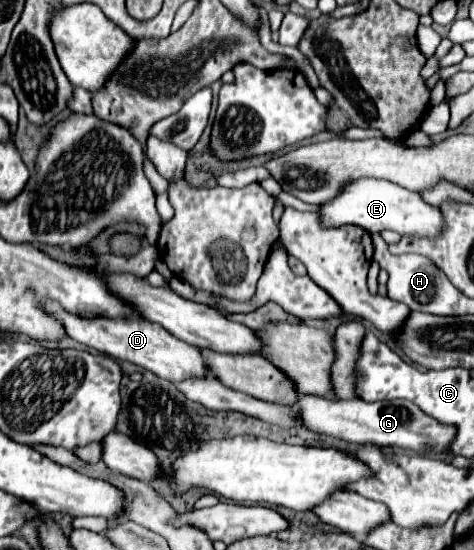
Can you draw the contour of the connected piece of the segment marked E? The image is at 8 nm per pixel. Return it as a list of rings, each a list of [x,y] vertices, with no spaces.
[[[357,180],[349,184],[335,200],[325,202],[319,210],[323,226],[343,226],[343,224],[355,224],[365,228],[367,232],[383,232],[393,230],[401,236],[423,236],[423,238],[435,238],[445,232],[445,216],[439,206],[427,204],[419,192],[407,190],[403,186],[397,186],[393,182],[385,180]]]

